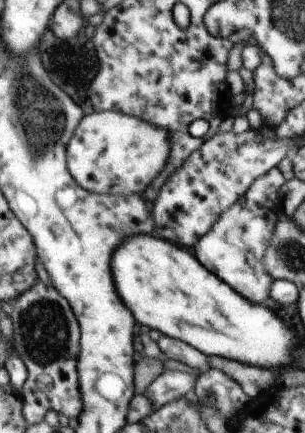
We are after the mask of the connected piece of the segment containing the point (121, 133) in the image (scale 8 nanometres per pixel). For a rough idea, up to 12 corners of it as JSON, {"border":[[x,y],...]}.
{"border":[[102,111],[70,141],[88,191],[144,195],[168,165],[168,129]]}

